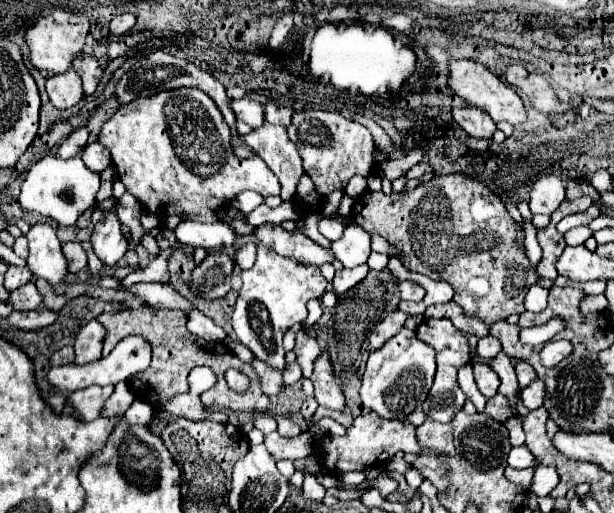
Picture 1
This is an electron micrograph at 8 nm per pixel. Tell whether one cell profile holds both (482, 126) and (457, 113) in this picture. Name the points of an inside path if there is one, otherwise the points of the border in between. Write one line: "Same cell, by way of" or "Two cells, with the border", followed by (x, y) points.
Same cell, by way of (478, 120)

